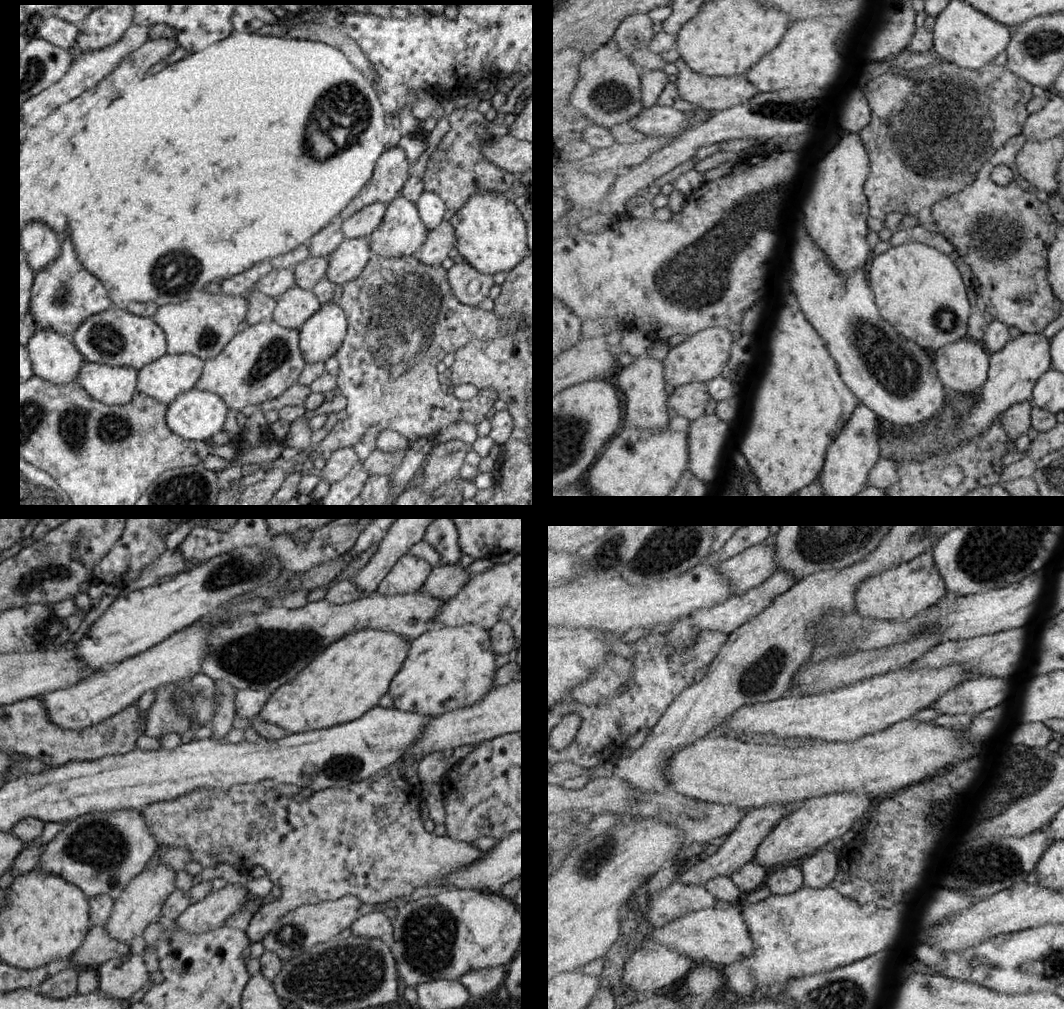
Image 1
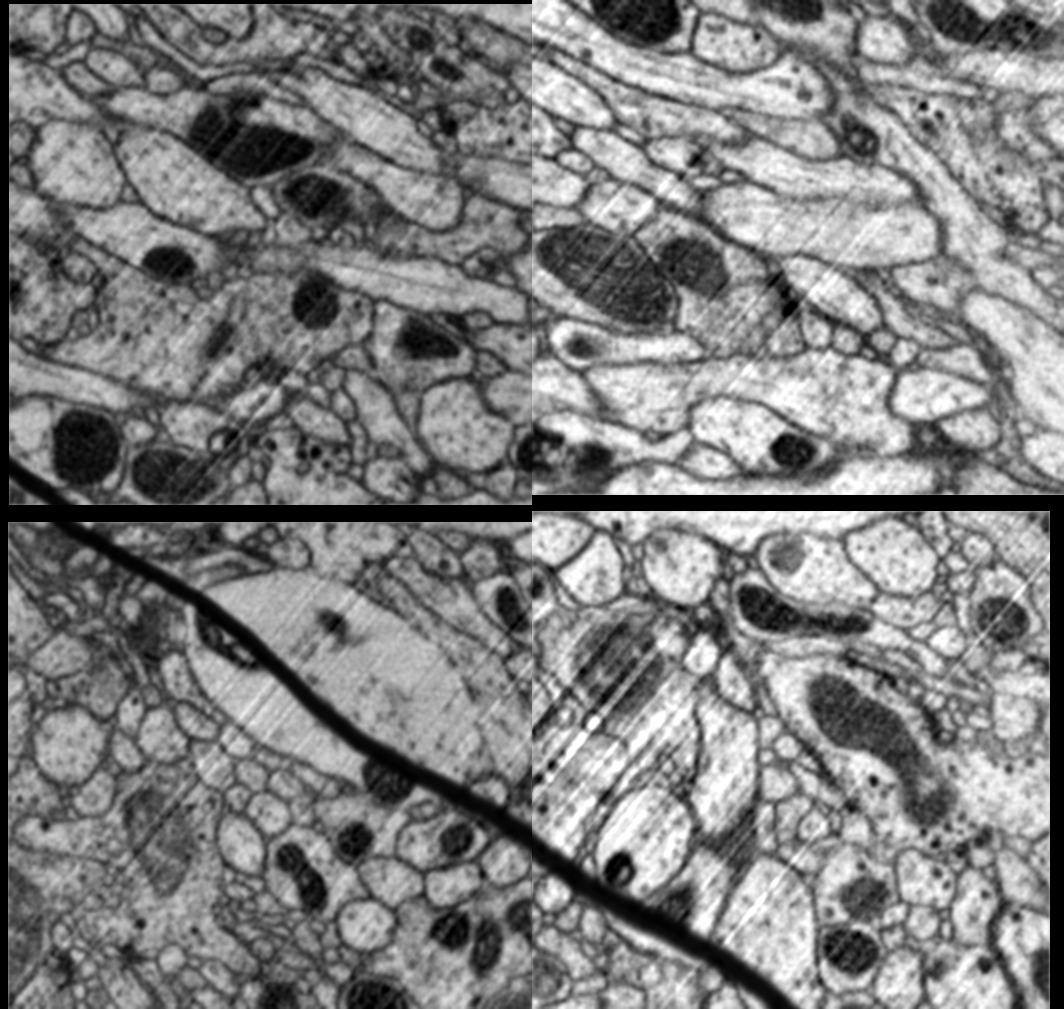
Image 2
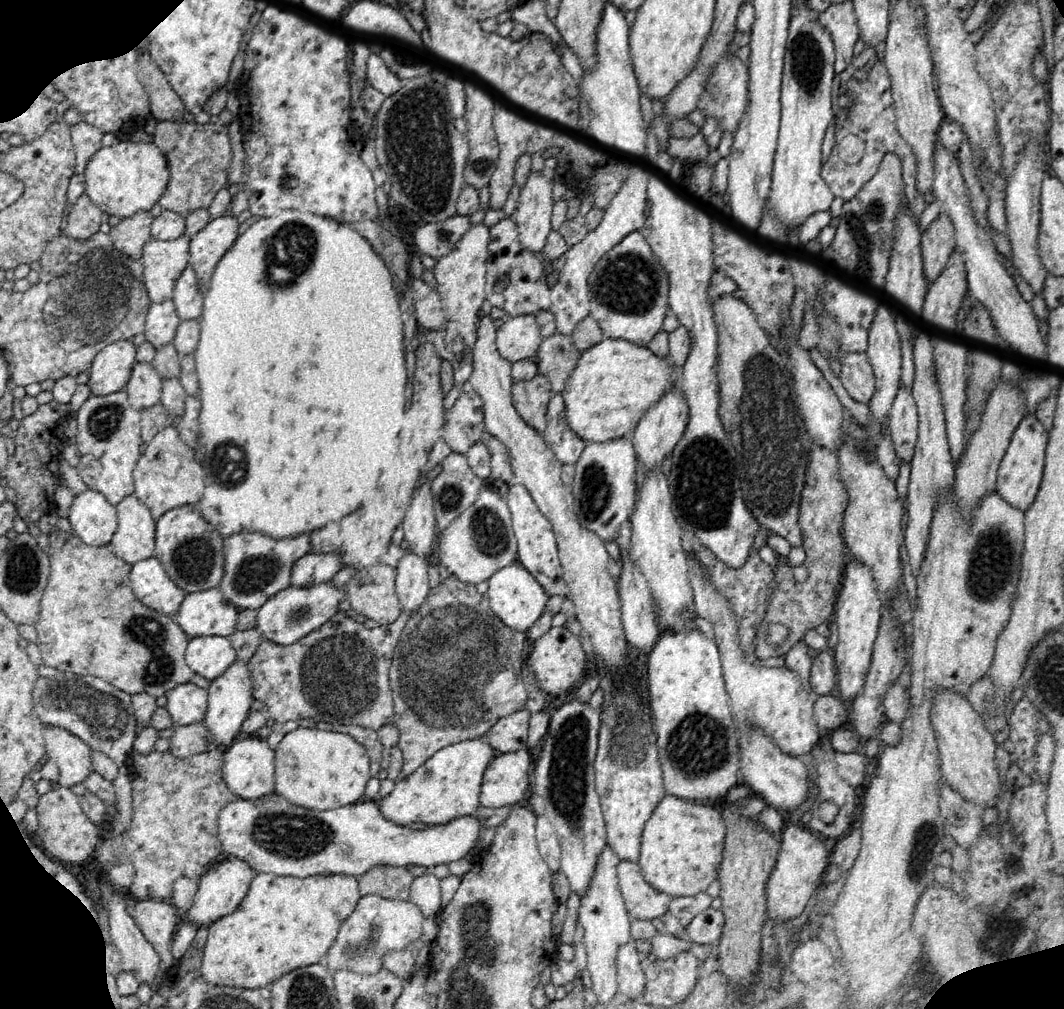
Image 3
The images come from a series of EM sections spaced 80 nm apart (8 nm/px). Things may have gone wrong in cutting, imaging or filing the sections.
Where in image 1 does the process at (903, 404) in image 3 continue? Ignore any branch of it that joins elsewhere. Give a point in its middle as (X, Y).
(982, 693)

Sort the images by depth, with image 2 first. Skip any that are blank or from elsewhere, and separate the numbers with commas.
2, 1, 3

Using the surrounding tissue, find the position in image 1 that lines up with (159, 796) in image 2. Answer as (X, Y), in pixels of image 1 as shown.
(404, 288)

